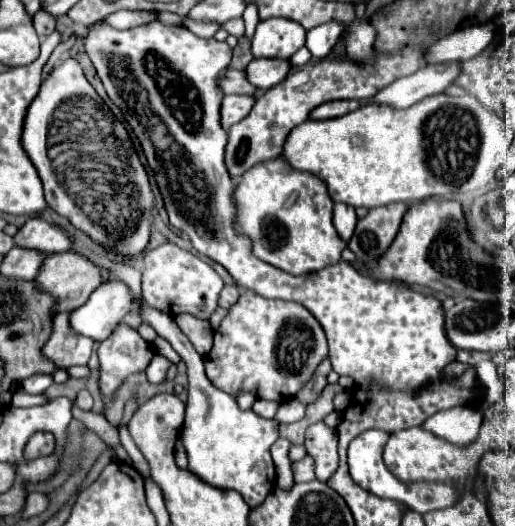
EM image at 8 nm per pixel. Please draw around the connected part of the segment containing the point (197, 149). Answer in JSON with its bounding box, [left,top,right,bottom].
[84,21,456,389]

